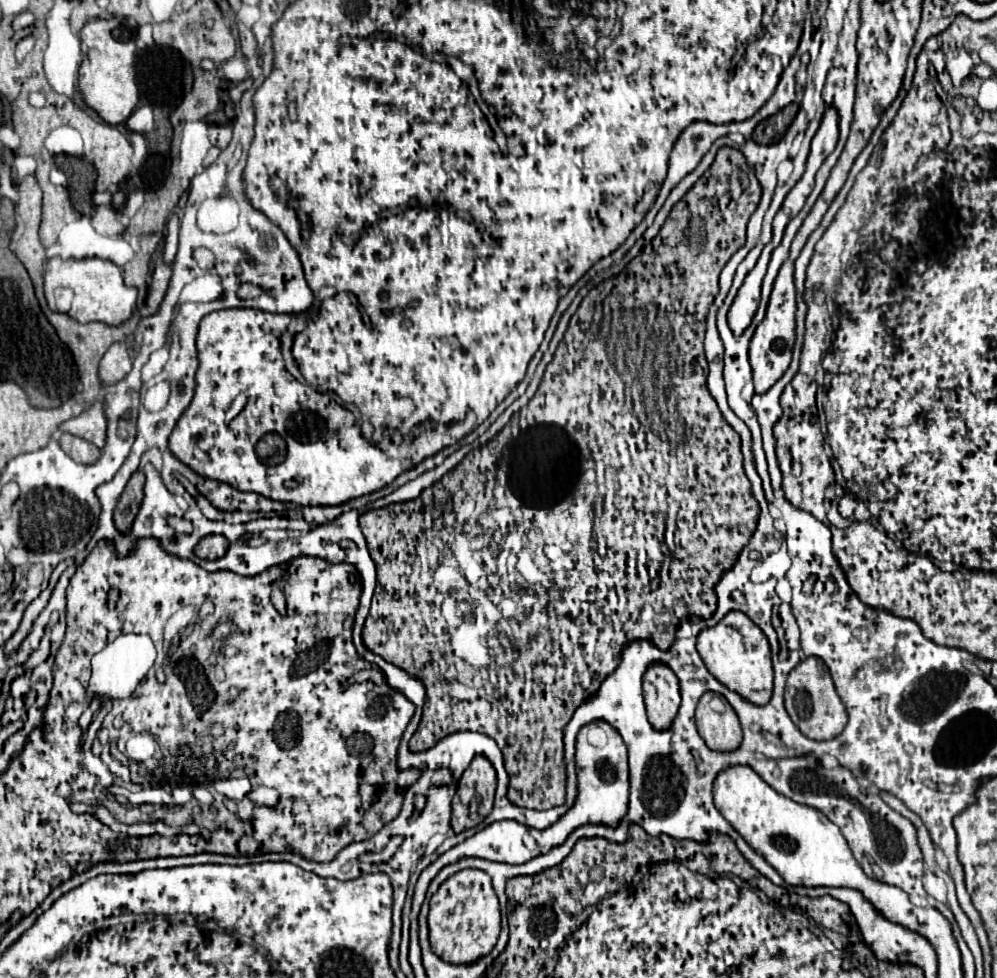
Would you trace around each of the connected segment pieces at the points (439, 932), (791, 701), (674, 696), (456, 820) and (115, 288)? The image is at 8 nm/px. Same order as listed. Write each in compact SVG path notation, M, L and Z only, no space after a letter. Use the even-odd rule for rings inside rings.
M460 870L454 876L450 876L430 900L428 928L430 928L432 952L440 954L444 962L476 962L476 958L490 954L500 934L500 908L498 908L498 898L494 894L490 876L482 870Z
M814 656L804 660L804 662L800 662L790 672L788 682L786 682L784 706L786 706L786 712L790 714L792 722L798 726L798 730L804 736L812 738L812 740L832 740L844 730L844 726L848 722L846 708L844 708L840 696L834 690L832 678L828 676L828 670Z
M652 664L644 674L644 702L648 712L648 722L656 730L668 730L676 710L680 708L680 682L676 674L662 666Z
M476 756L464 770L452 798L452 832L460 834L478 826L492 810L496 772L484 756Z
M50 258L46 262L46 270L44 270L44 290L46 290L46 298L52 310L56 308L56 298L54 298L54 290L56 288L70 288L74 290L74 300L72 300L72 308L68 310L68 314L82 322L104 322L108 326L120 326L122 322L126 322L134 308L136 308L136 288L128 288L124 286L122 280L122 270L110 262L110 260L102 260L102 258L84 258L84 260L62 260L62 258Z

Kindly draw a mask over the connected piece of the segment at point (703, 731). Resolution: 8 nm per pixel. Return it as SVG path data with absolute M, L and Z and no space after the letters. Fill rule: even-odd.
M706 692L698 702L696 708L698 732L710 750L736 750L736 746L740 746L742 742L742 728L738 716L728 702L724 712L716 712L710 704L714 698L716 698L714 692Z

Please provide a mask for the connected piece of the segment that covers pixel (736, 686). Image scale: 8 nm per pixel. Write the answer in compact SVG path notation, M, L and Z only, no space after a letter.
M742 612L726 614L714 628L706 628L698 636L698 652L704 660L708 672L728 686L732 692L740 694L744 700L764 706L770 702L772 696L772 658L770 658L770 644L764 632Z

